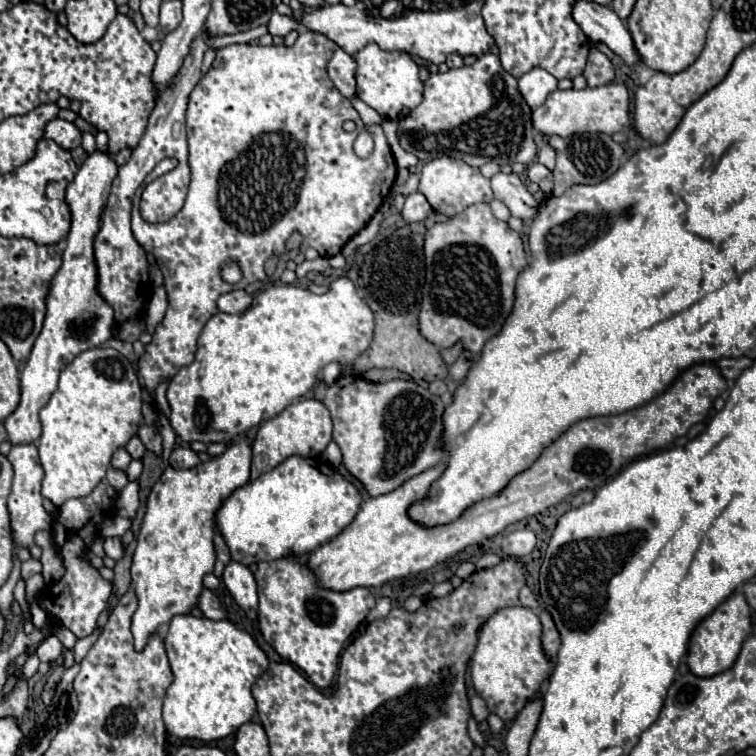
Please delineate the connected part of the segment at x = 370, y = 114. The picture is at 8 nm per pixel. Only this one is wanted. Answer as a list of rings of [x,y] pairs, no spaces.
[[[354,99],[352,101],[352,105],[356,107],[356,111],[360,113],[360,117],[362,117],[362,121],[366,123],[366,125],[380,125],[382,121],[384,121],[384,117],[380,117],[372,107],[368,107],[364,101],[360,101],[360,99]]]

